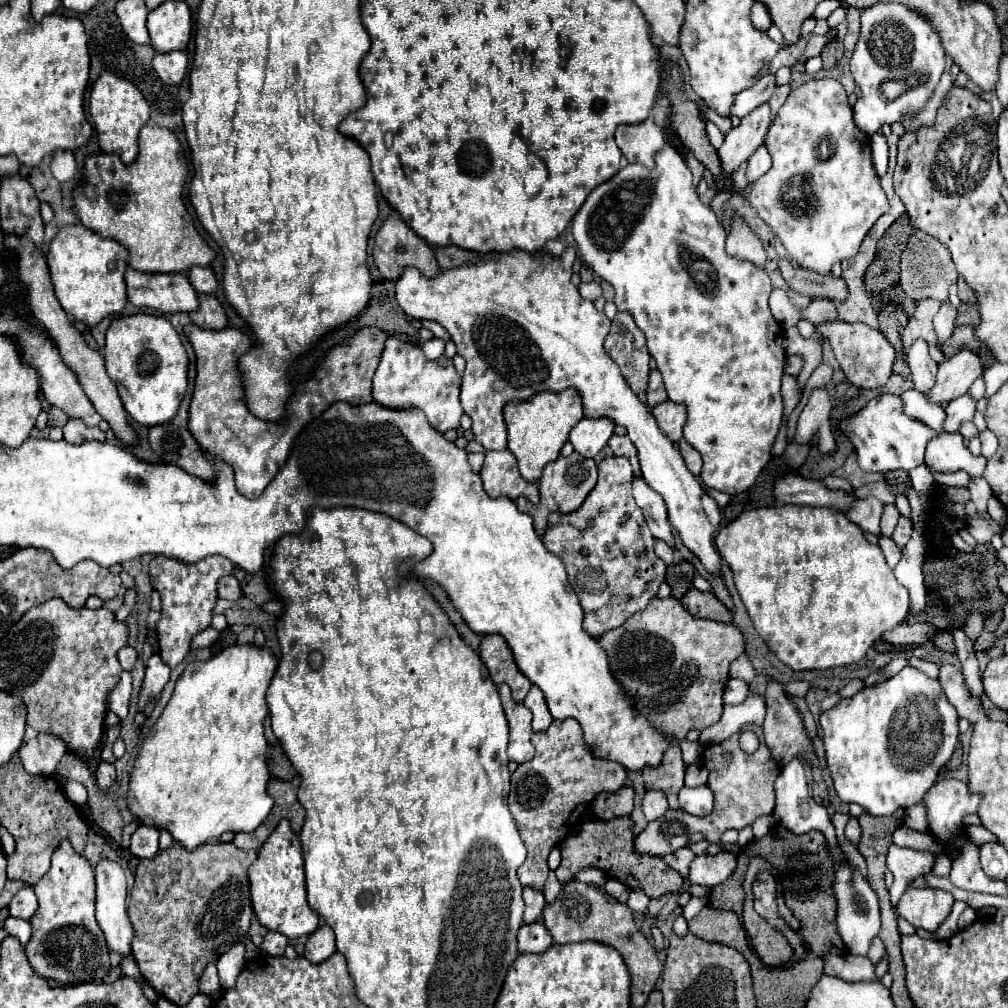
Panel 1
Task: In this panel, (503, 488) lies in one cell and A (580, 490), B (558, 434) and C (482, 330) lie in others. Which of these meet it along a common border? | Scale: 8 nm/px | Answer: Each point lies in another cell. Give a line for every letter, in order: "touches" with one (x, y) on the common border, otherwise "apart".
A: touches (538, 491)
B: touches (518, 467)
C: touches (496, 450)

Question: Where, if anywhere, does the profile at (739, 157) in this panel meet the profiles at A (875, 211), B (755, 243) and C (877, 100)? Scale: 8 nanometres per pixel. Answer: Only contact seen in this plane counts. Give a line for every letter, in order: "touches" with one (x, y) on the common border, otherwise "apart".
A: touches (767, 130)
B: apart
C: apart

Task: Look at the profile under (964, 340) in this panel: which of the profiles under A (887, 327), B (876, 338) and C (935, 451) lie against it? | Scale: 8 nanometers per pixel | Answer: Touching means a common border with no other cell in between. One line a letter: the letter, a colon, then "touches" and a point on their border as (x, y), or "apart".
A: apart
B: apart
C: apart

